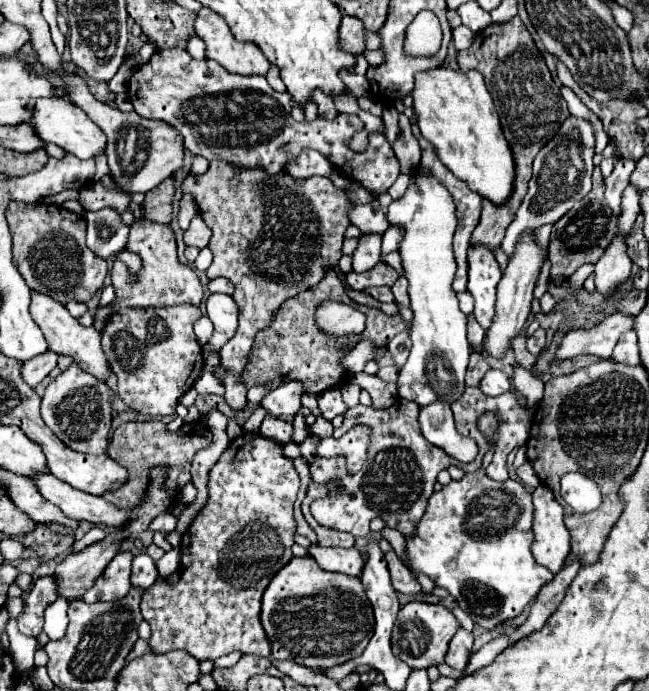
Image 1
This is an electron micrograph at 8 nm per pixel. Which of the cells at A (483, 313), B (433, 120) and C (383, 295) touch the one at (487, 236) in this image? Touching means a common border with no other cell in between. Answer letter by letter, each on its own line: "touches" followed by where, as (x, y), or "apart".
A: touches (482, 245)
B: touches (503, 136)
C: apart

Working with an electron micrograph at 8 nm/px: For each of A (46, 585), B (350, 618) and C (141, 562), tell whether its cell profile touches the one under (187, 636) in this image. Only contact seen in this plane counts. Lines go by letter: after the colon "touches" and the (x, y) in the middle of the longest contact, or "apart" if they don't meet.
A: apart
B: touches (262, 606)
C: touches (152, 584)

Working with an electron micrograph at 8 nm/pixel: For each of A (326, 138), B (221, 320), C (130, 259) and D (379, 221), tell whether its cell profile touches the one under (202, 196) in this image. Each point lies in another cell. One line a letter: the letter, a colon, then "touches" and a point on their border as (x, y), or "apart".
A: touches (247, 168)
B: touches (235, 329)
C: apart
D: touches (347, 214)

